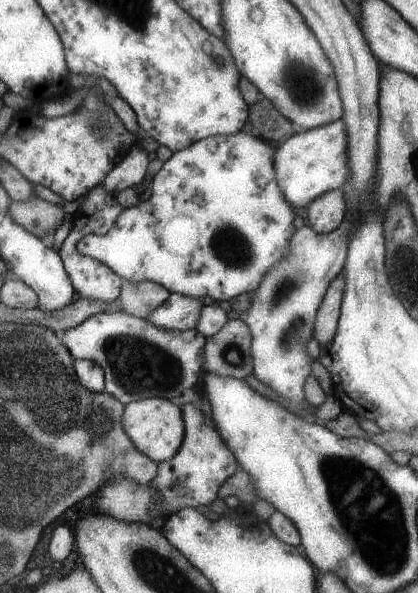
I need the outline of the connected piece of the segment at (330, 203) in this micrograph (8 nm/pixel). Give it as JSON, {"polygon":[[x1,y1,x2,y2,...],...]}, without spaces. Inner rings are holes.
{"polygon":[[335,189,322,194,308,206,308,224,317,234,329,234,346,220,344,190]]}

